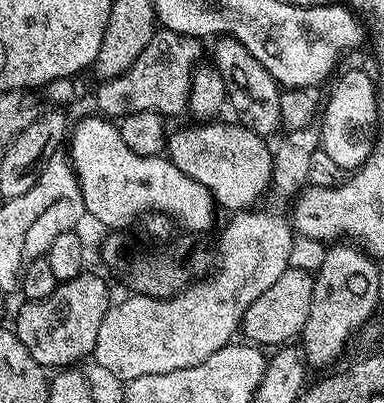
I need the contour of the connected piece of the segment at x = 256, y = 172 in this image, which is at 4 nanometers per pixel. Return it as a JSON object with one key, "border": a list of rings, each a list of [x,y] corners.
{"border":[[[202,122],[194,126],[198,128],[178,128],[175,132],[173,129],[166,137],[165,155],[185,176],[207,188],[221,207],[223,204],[227,210],[253,209],[271,187],[271,145],[237,122],[218,123]]]}

